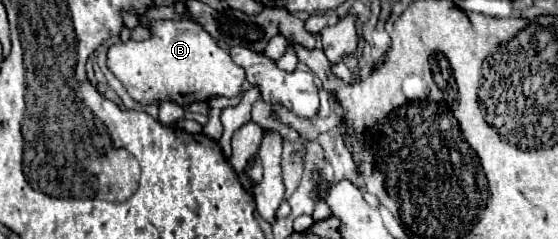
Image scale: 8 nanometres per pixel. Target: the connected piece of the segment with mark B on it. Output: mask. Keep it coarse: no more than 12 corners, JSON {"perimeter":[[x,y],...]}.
{"perimeter":[[152,19],[108,67],[140,103],[236,97],[246,73],[192,19]]}

